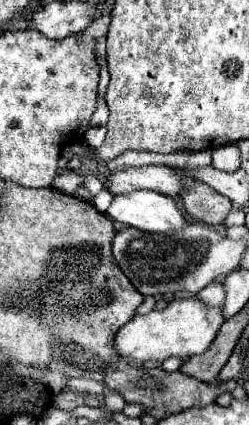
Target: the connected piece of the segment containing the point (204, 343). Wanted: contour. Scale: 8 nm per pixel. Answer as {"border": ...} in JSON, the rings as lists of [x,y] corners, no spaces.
{"border":[[[197,298],[189,300],[173,300],[163,310],[151,310],[149,314],[135,314],[115,336],[115,350],[119,356],[141,364],[145,360],[159,360],[163,362],[169,356],[189,358],[201,354],[213,342],[217,330],[223,324],[221,308],[203,308]]]}

